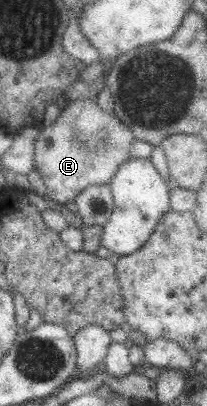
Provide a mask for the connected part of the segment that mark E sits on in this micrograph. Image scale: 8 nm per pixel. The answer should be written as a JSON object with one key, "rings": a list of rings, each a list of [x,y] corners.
{"rings":[[[77,99],[67,102],[61,100],[60,106],[62,111],[56,120],[56,126],[43,128],[35,141],[34,170],[39,173],[46,185],[46,199],[71,206],[77,195],[86,187],[110,183],[119,171],[121,163],[130,159],[129,150],[135,140],[129,127],[125,127],[125,122],[119,120],[114,113],[101,111],[96,99]]]}

